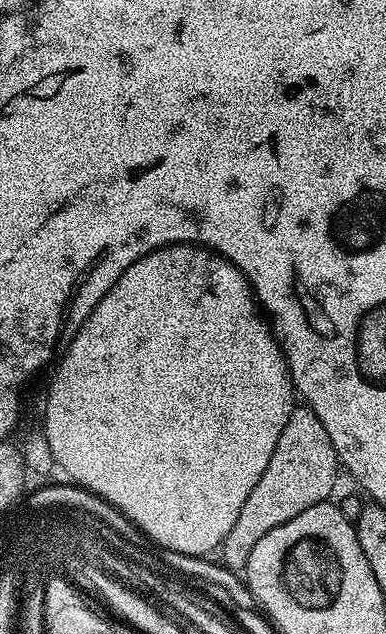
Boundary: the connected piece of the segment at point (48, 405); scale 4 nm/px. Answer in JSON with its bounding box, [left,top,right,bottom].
[43,245,295,557]

